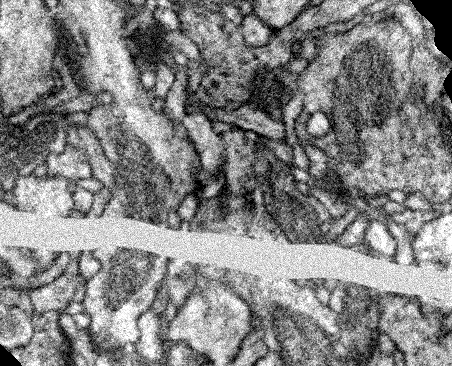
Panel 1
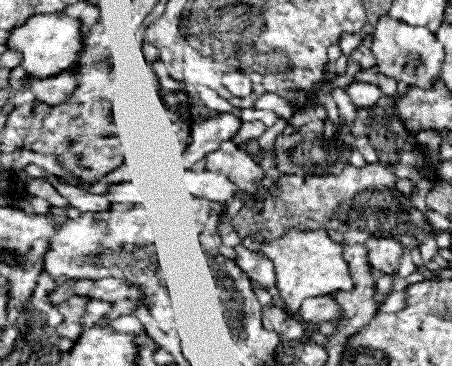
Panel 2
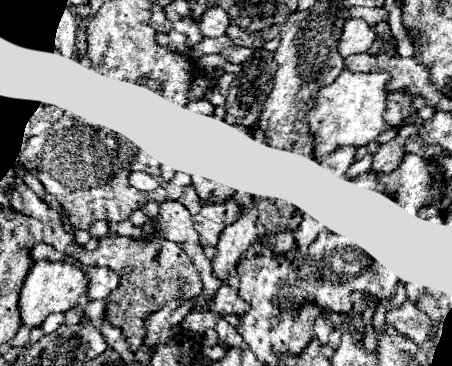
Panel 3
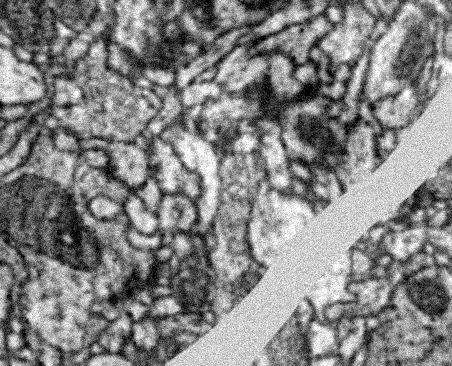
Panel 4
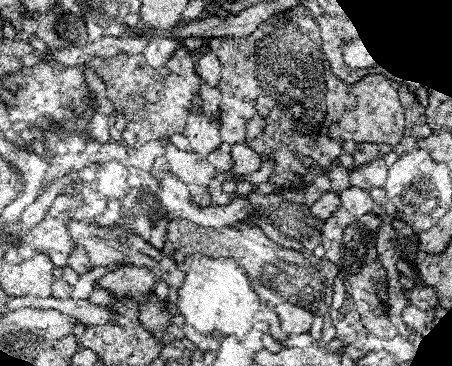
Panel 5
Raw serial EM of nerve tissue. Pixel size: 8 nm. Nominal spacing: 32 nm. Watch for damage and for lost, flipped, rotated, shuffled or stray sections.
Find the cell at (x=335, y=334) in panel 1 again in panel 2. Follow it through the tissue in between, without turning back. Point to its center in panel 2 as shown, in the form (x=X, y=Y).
(x=353, y=208)

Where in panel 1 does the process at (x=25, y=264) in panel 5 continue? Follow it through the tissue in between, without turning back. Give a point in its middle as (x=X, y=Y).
(x=46, y=203)

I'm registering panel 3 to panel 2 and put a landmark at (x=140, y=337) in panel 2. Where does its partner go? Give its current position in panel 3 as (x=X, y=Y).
(x=351, y=332)

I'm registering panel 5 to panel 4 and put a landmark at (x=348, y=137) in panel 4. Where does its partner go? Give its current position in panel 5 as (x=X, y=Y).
(x=108, y=324)

